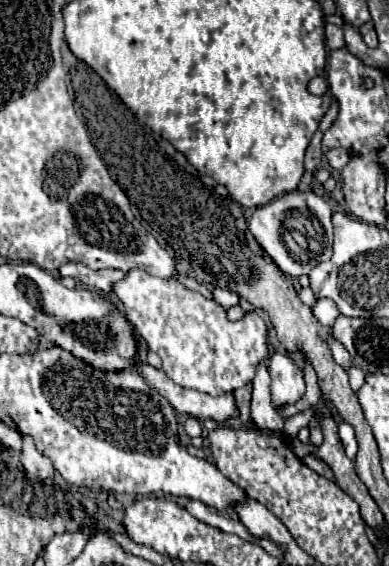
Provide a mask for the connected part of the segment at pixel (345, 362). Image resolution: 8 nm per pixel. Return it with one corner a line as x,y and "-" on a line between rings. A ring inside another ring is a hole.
328,334
328,344
330,344
330,348
332,348
334,360
336,360
344,370
348,370
348,368
352,366
352,360
350,360
348,352
342,348
342,344
340,344
338,340
334,340
334,338
332,338
332,334

